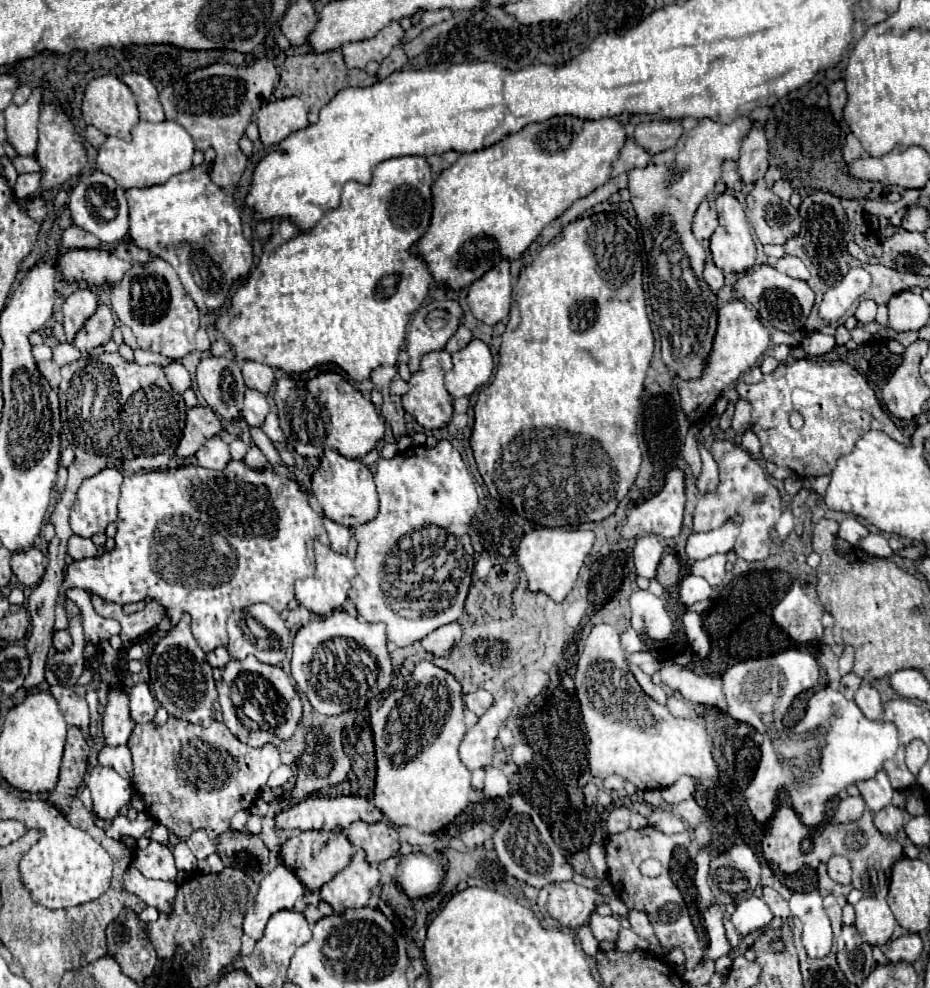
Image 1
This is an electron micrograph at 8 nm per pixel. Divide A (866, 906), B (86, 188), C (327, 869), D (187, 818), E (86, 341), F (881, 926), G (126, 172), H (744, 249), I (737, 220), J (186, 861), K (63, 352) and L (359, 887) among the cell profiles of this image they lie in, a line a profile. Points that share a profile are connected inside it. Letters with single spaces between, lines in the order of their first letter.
A F
B
C
D
E
G
H I
J
K
L

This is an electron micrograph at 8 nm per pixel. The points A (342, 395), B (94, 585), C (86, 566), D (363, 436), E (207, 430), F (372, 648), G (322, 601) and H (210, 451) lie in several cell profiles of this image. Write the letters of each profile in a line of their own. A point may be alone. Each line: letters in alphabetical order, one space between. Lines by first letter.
A D
B C
E
F
G
H

